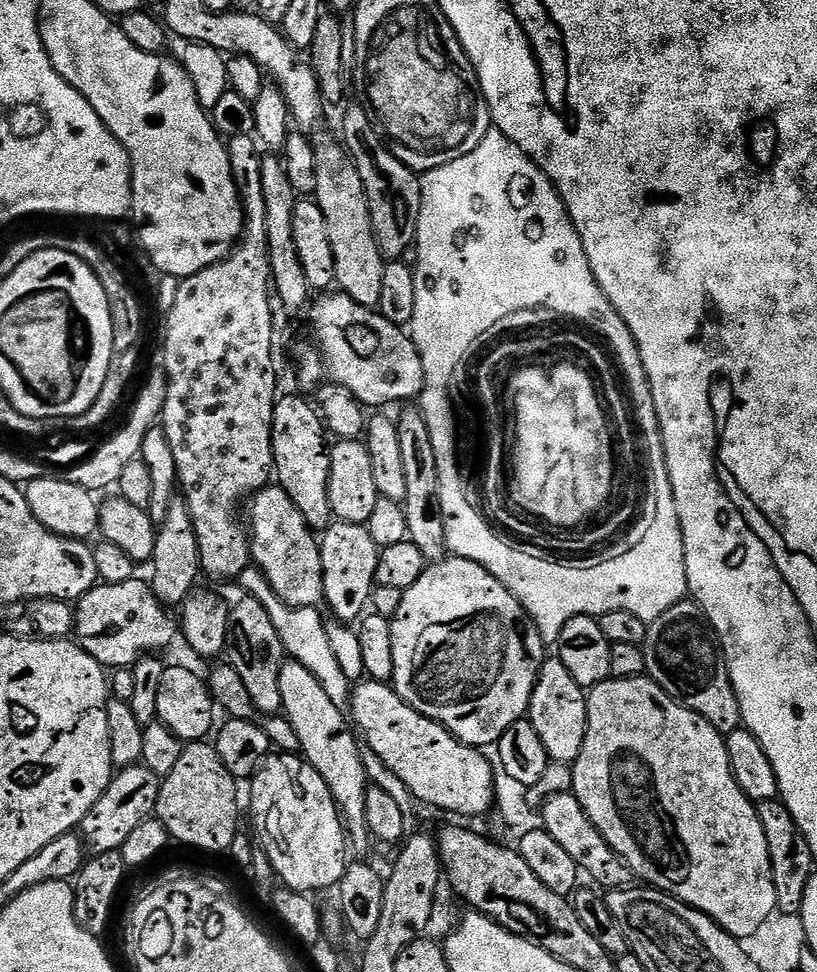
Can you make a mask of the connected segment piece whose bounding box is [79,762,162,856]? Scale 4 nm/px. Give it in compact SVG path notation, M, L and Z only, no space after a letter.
M143 763L121 767L113 775L102 798L94 802L80 823L79 831L83 835L85 849L93 856L118 852L126 842L126 837L138 827L138 822L149 819L155 813L161 783L161 777L156 776L154 770L145 768Z

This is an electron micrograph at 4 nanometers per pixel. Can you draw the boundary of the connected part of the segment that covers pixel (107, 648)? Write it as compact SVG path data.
M133 578L117 584L97 583L85 596L75 601L75 635L86 645L105 669L132 668L145 654L156 654L178 640L178 620L147 583Z

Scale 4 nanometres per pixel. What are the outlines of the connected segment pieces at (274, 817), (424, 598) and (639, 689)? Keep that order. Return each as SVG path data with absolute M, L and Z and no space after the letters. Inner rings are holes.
M272 754L256 769L256 775L251 777L250 784L252 824L260 835L259 847L267 854L275 879L280 880L283 887L305 894L315 894L323 888L335 889L346 867L346 829L326 782L322 782L322 774L318 774L318 770L314 770L314 766L310 766L303 755Z
M449 555L443 560L429 563L418 578L418 582L414 582L414 586L404 589L402 606L398 606L398 614L393 616L391 621L392 637L394 638L394 674L390 684L411 708L418 710L424 716L429 716L431 720L442 725L447 732L457 736L463 744L481 750L488 750L491 744L492 747L499 745L502 734L506 734L506 730L510 730L510 726L514 726L514 722L525 719L536 679L546 659L546 653L544 653L546 642L540 637L536 624L526 614L524 607L514 598L514 594L510 594L510 590L506 590L506 586L502 586L502 582L498 582L498 578L494 578L482 566L478 566L478 562L470 562L461 556Z
M647 675L635 676L634 678L626 678L625 680L607 679L600 684L593 686L587 693L588 697L588 729L586 730L586 738L582 742L582 754L578 754L576 763L571 765L572 770L572 795L578 798L578 802L586 810L586 814L590 818L590 822L594 822L594 826L602 834L602 838L606 838L606 842L615 852L628 864L633 873L637 877L640 876L645 885L658 888L662 892L668 893L670 896L676 897L683 904L689 904L691 908L709 916L715 924L719 924L724 931L729 932L731 936L743 938L754 934L754 930L758 930L758 926L762 926L762 922L766 922L766 918L770 918L772 913L777 911L776 907L776 891L774 890L774 878L772 877L772 863L770 862L770 850L766 846L766 834L762 830L762 822L756 813L756 804L749 800L748 796L740 789L738 782L732 777L732 767L730 766L730 758L728 751L724 745L725 737L714 726L710 726L710 722L706 722L706 718L702 718L698 714L694 714L689 708L682 707L677 700L672 700L660 687L652 681Z

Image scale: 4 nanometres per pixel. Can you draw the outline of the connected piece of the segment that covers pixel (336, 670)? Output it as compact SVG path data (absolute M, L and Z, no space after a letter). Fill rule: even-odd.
M267 586L261 588L258 598L262 602L262 606L266 606L266 610L270 614L270 622L274 622L274 630L278 630L278 638L282 642L285 653L302 666L306 666L306 670L310 670L310 674L314 674L314 678L318 678L318 682L322 682L322 690L326 690L330 702L334 702L334 706L338 706L340 712L347 713L352 702L354 684L353 681L346 678L346 674L342 674L338 661L334 659L330 638L326 638L325 617L319 616L316 613L319 611L312 606L291 608L280 601L271 588Z

